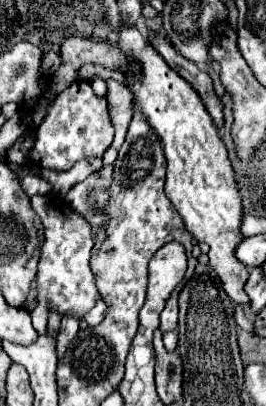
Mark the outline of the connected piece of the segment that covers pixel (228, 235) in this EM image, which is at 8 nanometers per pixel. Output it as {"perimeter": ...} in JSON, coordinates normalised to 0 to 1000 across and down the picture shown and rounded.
{"perimeter":[[[447,57],[440,62],[440,101],[410,101],[410,96],[327,96],[327,91],[297,91],[297,86],[259,86],[259,91],[237,91],[229,101],[226,128],[233,143],[233,163],[222,163],[214,175],[195,185],[192,224],[169,236],[169,244],[147,254],[147,264],[132,268],[132,278],[109,288],[109,308],[147,308],[147,298],[162,293],[177,273],[177,259],[192,234],[214,234],[214,219],[244,219],[267,200],[282,200],[289,170],[327,155],[350,155],[350,160],[395,160],[402,170],[440,170],[470,185],[477,195],[477,214],[485,224],[500,229],[500,264],[515,273],[538,278],[538,288],[553,293],[553,303],[568,310],[575,328],[598,337],[605,357],[613,357],[613,377],[620,377],[620,392],[628,392],[628,451],[620,451],[620,480],[635,485],[635,495],[650,500],[650,510],[665,515],[665,525],[680,530],[688,549],[695,549],[695,564],[726,579],[733,594],[748,599],[778,599],[786,603],[786,653],[801,658],[801,667],[823,677],[831,697],[838,697],[838,712],[846,722],[898,751],[929,751],[936,736],[914,717],[914,702],[929,692],[929,658],[914,648],[898,648],[883,638],[883,608],[891,599],[914,589],[906,569],[898,569],[898,554],[906,554],[906,485],[898,485],[898,470],[891,470],[891,456],[883,456],[883,426],[876,426],[876,411],[861,401],[861,387],[853,387],[853,367],[846,367],[846,352],[831,347],[823,328],[816,328],[816,313],[793,293],[793,283],[778,278],[756,239],[741,234],[741,224],[673,185],[658,180],[628,150],[575,121],[575,111],[560,106],[553,91],[538,91],[523,81],[515,67],[492,67],[492,62],[470,62],[470,57]]]}

